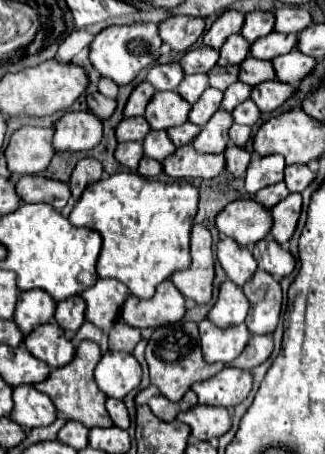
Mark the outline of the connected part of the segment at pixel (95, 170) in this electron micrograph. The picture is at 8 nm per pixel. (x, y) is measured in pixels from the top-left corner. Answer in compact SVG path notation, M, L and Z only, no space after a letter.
M84 158L84 160L80 160L80 162L76 164L72 176L70 176L72 196L78 200L80 194L82 194L82 190L84 190L88 184L92 184L92 182L96 182L96 180L100 180L100 178L102 178L102 164L100 164L98 160L94 160L94 158Z

